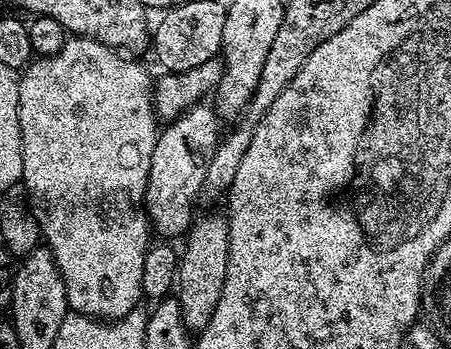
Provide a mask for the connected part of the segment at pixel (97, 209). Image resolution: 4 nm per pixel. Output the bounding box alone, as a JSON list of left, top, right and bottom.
[16,35,158,322]

